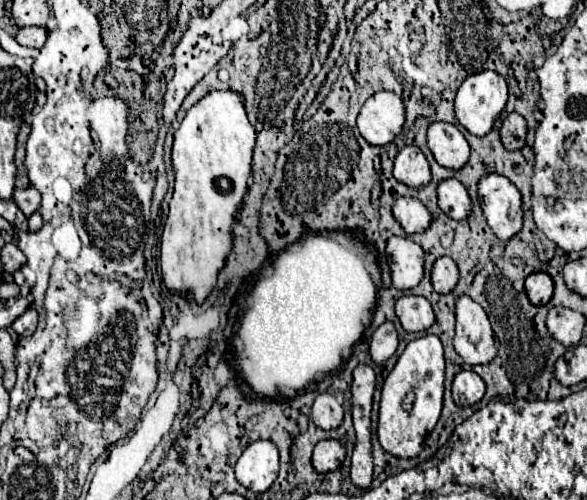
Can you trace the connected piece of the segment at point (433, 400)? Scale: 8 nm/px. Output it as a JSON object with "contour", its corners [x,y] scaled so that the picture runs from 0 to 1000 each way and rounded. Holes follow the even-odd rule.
{"contour":[[[726,668],[695,684],[685,712],[678,716],[671,740],[661,748],[651,772],[651,800],[644,820],[644,884],[647,892],[675,916],[705,916],[719,904],[722,880],[739,860],[756,792],[756,702],[753,684],[739,668]],[[705,776],[709,804],[702,836],[685,820],[688,788]]]}

